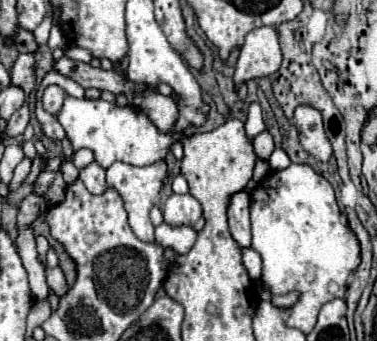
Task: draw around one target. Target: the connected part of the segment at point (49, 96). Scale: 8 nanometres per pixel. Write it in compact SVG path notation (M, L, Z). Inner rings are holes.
M48 86L42 94L42 106L48 114L58 114L62 110L66 92L60 86Z

